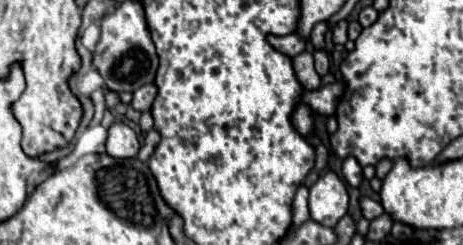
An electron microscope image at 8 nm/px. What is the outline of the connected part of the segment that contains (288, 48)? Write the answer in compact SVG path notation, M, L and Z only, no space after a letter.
M289 34L289 36L283 36L283 38L273 36L271 44L273 44L273 48L277 48L279 52L283 52L291 58L307 48L307 40L303 40L299 34Z

